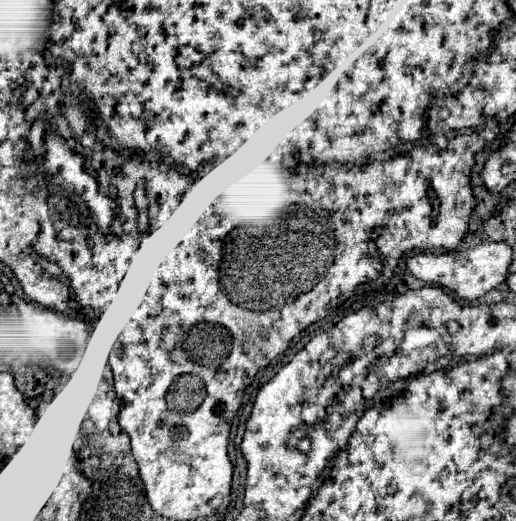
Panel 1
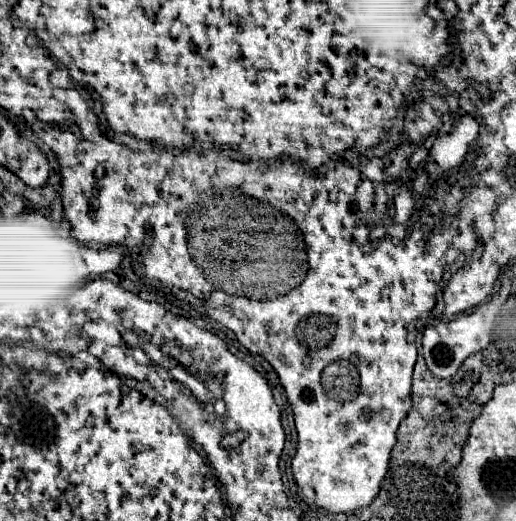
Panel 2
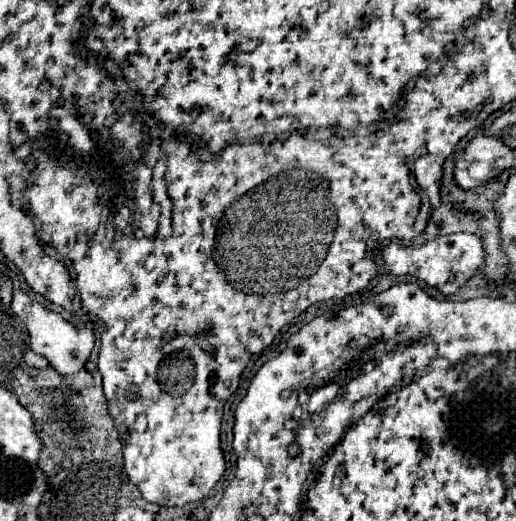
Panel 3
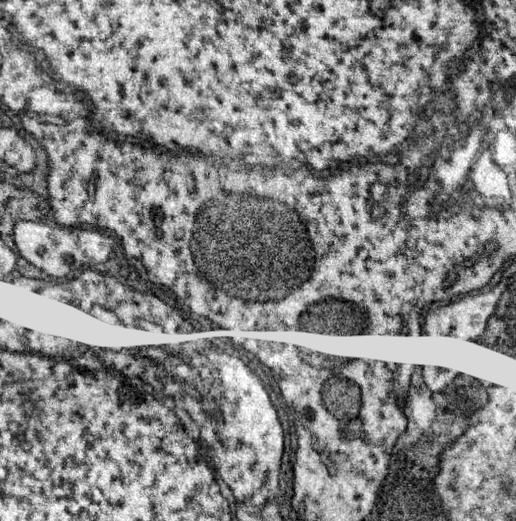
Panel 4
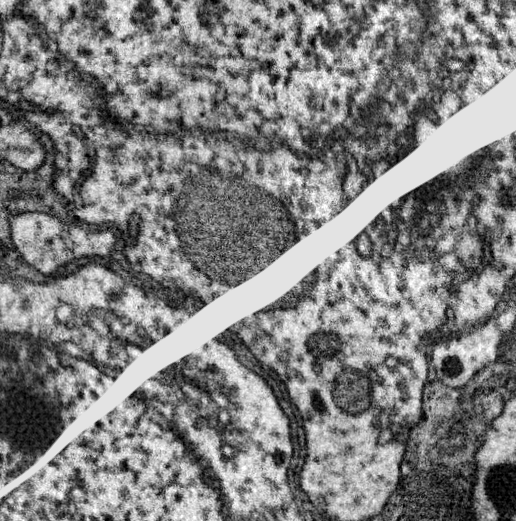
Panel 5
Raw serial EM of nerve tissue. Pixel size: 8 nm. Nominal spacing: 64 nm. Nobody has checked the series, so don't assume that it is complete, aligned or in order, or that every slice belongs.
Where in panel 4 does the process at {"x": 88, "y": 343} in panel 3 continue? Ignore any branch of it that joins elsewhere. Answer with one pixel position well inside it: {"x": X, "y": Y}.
{"x": 450, "y": 328}

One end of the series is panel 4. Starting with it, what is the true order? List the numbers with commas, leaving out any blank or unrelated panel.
4, 1, 2, 5, 3

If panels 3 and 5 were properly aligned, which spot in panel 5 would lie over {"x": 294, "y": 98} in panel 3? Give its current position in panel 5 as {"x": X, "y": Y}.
{"x": 215, "y": 90}

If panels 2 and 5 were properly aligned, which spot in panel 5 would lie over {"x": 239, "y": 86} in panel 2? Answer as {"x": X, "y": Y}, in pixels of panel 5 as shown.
{"x": 232, "y": 78}

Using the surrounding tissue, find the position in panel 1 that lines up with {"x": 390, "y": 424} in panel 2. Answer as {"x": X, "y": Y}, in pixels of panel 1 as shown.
{"x": 136, "y": 433}

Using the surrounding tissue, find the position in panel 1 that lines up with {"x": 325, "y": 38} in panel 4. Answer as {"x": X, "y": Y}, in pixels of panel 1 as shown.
{"x": 176, "y": 29}

